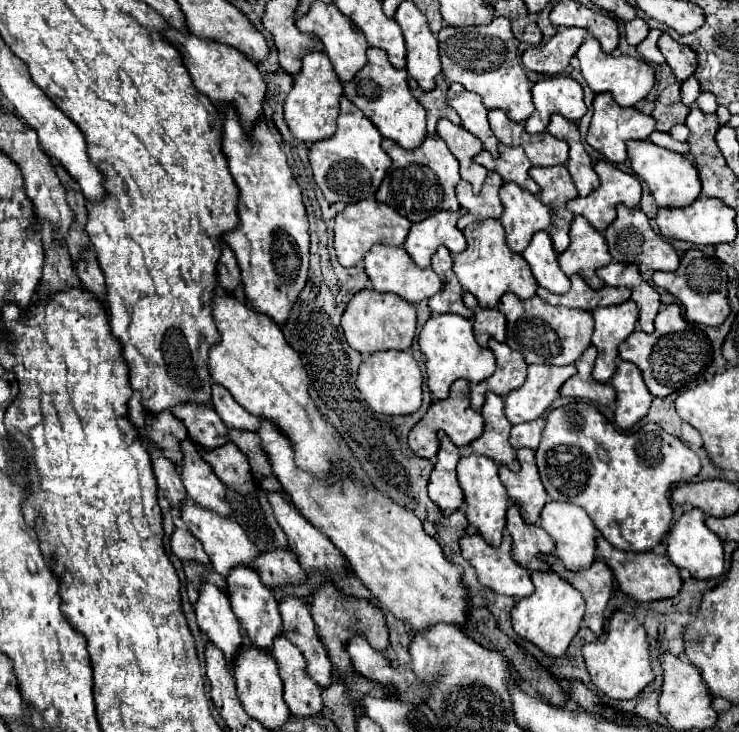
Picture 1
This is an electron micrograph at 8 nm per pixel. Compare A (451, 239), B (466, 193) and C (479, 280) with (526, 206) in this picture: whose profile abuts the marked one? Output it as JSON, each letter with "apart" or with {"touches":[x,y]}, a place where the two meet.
{"A":"apart","B":{"touches":[500,200]},"C":{"touches":[505,238]}}

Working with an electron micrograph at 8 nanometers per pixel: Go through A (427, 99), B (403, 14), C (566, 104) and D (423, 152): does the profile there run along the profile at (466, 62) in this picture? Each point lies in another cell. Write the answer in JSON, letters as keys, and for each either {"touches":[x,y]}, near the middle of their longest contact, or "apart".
{"A":{"touches":[444,77]},"B":{"touches":[438,52]},"C":{"touches":[532,102]},"D":"apart"}

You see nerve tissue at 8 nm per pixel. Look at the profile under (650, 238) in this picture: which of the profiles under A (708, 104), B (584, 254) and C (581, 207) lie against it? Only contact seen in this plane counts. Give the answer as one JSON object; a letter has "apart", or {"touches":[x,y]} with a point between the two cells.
{"A":"apart","B":{"touches":[607,246]},"C":{"touches":[616,212]}}

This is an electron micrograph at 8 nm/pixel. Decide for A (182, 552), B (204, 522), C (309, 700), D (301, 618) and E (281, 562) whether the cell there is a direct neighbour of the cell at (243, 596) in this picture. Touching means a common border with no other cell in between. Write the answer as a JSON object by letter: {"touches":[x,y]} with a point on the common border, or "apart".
{"A":"apart","B":{"touches":[238,565]},"C":{"touches":[274,639]},"D":{"touches":[281,617]},"E":{"touches":[260,579]}}

